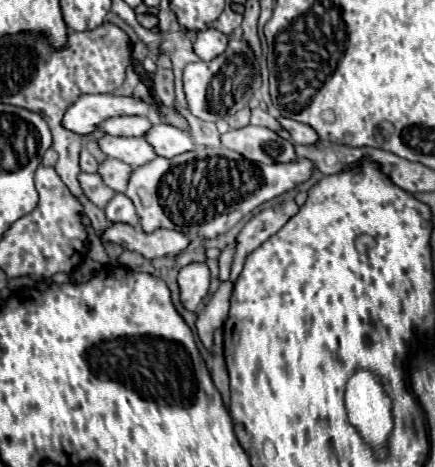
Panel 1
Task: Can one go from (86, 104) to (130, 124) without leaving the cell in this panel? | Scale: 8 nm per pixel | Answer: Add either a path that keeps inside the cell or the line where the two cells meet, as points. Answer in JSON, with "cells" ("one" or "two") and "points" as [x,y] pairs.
{"cells":"two","points":[[98,131],[99,125],[103,123],[103,121],[106,121],[111,117],[125,115],[149,116]]}

